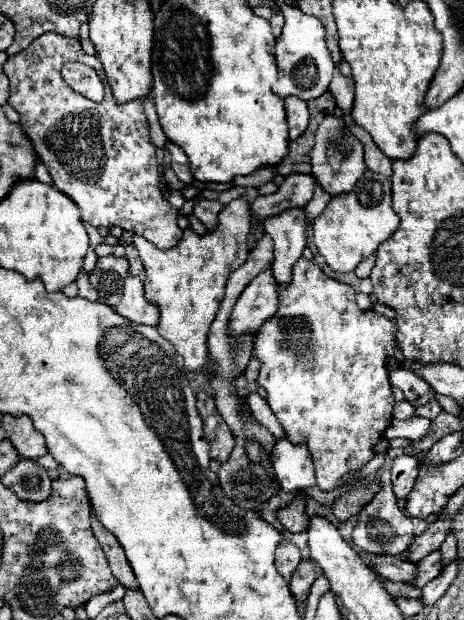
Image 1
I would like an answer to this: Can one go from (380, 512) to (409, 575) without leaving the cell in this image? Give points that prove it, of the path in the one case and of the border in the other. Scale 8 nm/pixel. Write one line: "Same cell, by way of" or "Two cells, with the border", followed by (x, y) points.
Two cells, with the border (375, 556), (400, 556)

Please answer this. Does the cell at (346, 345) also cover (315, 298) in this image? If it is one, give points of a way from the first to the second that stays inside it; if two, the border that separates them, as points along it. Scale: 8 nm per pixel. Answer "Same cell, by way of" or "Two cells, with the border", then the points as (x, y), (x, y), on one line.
Same cell, by way of (327, 321)

